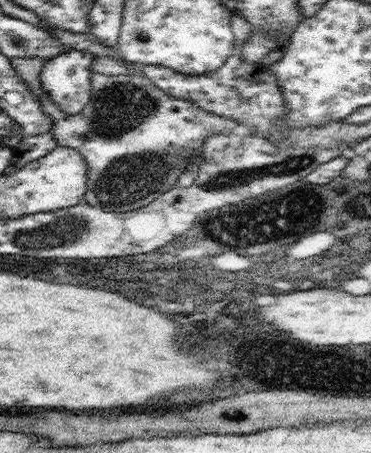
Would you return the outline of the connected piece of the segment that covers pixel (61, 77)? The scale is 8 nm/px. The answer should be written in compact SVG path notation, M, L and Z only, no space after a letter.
M68 49L66 52L48 60L40 71L42 88L52 98L52 102L58 105L60 110L70 114L78 114L86 107L92 94L92 70L91 65L95 55L88 50Z

